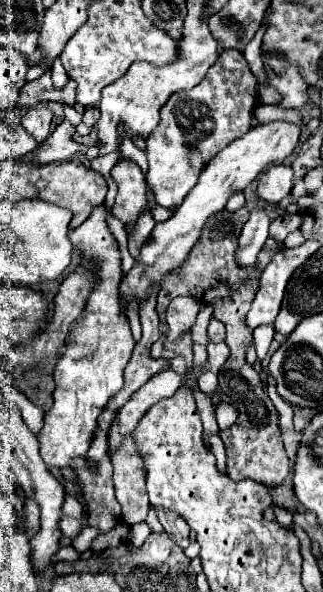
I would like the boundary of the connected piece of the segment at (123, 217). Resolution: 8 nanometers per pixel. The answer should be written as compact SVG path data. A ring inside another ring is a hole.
M121 158L111 170L111 178L119 186L117 200L115 200L115 206L113 206L113 214L121 222L129 224L127 232L131 232L139 212L143 208L147 208L145 176L143 176L141 168L131 158Z

